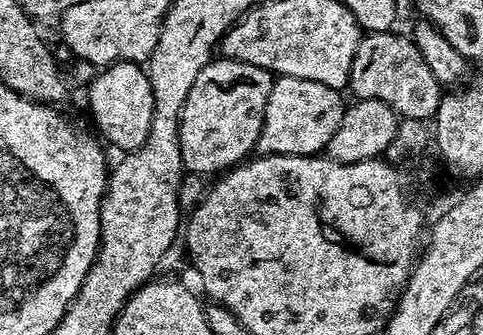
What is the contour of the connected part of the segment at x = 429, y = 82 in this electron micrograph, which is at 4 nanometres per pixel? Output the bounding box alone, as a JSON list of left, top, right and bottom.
[349,30,441,120]

